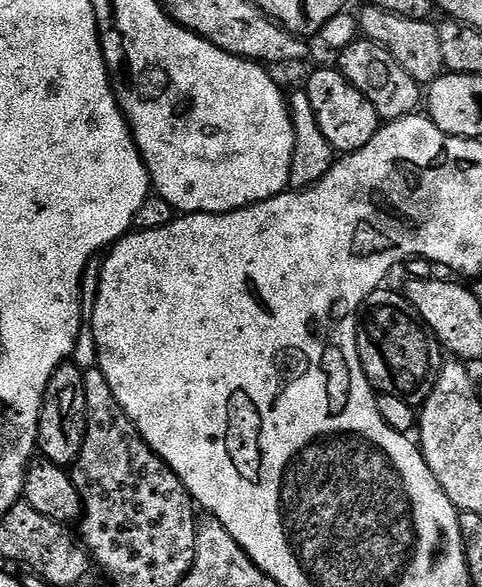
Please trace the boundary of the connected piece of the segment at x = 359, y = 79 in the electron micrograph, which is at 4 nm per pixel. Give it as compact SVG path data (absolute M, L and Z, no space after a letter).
M356 38L336 58L336 67L343 78L347 78L347 82L351 82L351 86L355 86L355 90L359 90L359 94L363 94L371 106L375 106L378 121L401 120L404 116L414 115L420 109L417 108L420 104L422 107L422 85L417 84L415 78L411 78L411 74L399 66L399 62L395 62L395 58L391 58L383 46L364 38Z

